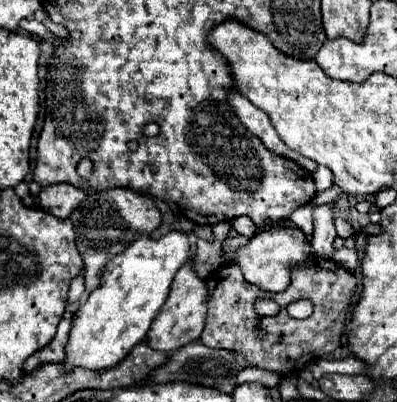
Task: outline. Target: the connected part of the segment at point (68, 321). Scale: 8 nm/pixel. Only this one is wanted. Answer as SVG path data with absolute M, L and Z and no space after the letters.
M68 304L66 308L66 314L64 314L64 320L60 322L58 326L58 332L54 336L54 340L42 348L40 352L36 352L32 358L26 360L26 374L32 374L34 370L38 370L42 364L50 364L50 362L60 362L60 358L64 358L64 346L66 346L66 340L68 340L68 332L70 332L70 326L72 326L72 314L76 312L76 304Z

